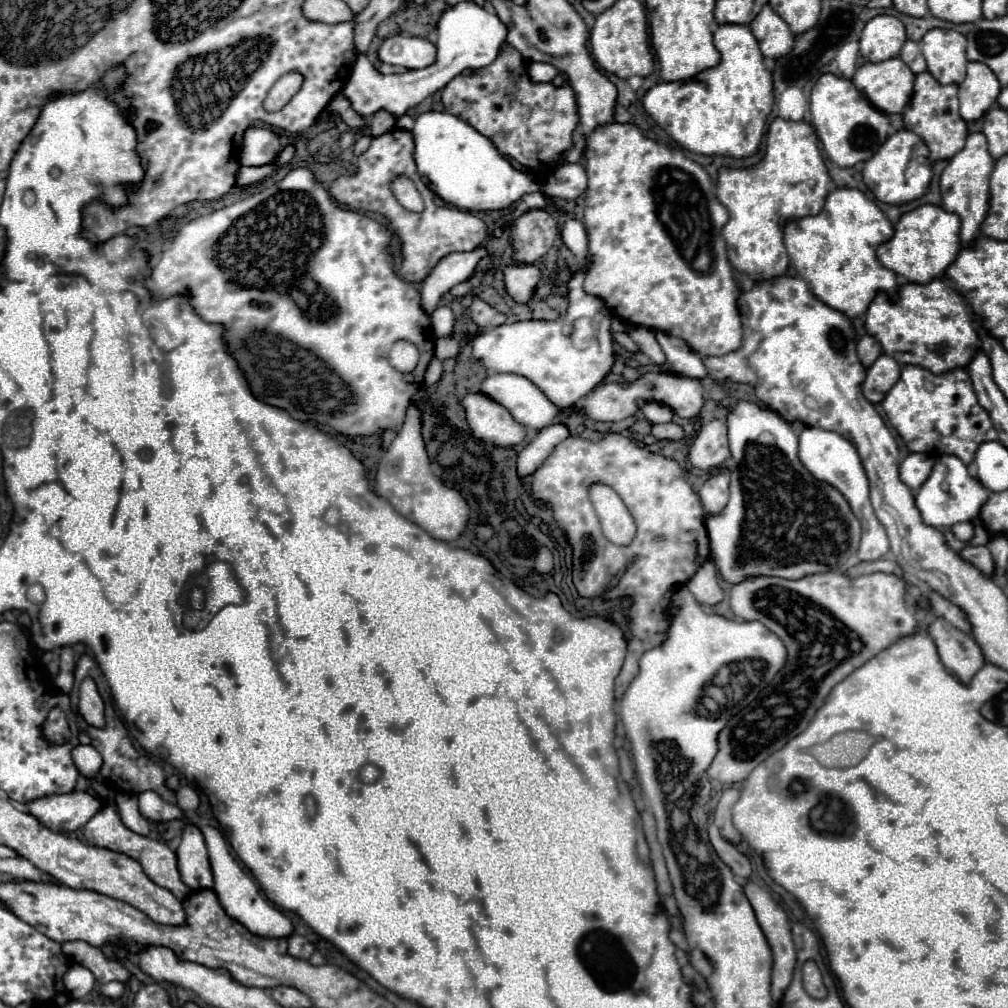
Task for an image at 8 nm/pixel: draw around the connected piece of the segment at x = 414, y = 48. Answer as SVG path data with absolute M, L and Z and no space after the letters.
M396 34L382 42L378 48L378 58L392 66L426 68L436 58L436 46L426 38Z

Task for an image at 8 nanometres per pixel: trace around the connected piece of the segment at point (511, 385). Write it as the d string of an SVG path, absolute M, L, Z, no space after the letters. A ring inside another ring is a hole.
M494 374L482 380L480 394L504 406L516 422L542 430L558 416L558 408L528 378L518 374Z

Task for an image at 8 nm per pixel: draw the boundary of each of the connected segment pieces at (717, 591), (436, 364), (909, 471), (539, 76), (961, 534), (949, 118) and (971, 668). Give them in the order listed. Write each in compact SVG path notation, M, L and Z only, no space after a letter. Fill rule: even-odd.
M704 562L698 572L686 582L686 588L694 594L698 604L714 606L722 602L724 592L720 588L719 578L716 576L716 568L712 562Z
M432 358L430 366L428 366L428 370L426 370L426 376L424 376L424 386L426 386L426 388L434 386L434 384L442 378L442 372L444 372L442 362L440 362L440 360L436 360L436 358Z
M910 454L900 464L900 480L912 490L918 490L922 482L926 482L926 478L930 476L932 466L934 466L934 460L928 454Z
M544 62L530 64L530 76L534 82L552 82L556 74L558 74L558 70L550 64L544 64Z
M970 522L954 524L954 526L950 526L950 530L952 530L952 534L954 534L958 540L962 540L962 542L968 542L968 540L974 536L974 526L972 526Z
M922 72L916 76L916 84L914 84L914 96L910 100L910 108L904 110L904 124L910 132L918 134L928 150L930 150L930 160L948 160L952 158L958 150L962 150L966 136L968 136L968 128L966 122L962 122L960 114L958 114L958 86L950 84L950 86L942 86L938 84L930 72Z
M942 618L930 622L928 630L928 634L934 638L942 664L964 684L968 684L972 676L984 666L984 656L976 640L954 626L950 632L950 624Z

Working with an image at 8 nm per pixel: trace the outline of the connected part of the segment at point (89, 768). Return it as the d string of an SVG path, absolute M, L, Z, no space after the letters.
M76 746L72 750L76 758L76 768L84 778L98 778L98 770L102 768L102 756L94 746Z

